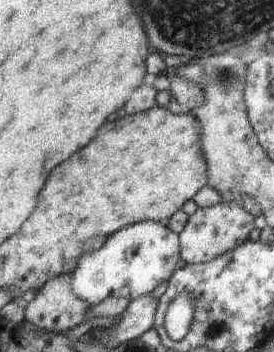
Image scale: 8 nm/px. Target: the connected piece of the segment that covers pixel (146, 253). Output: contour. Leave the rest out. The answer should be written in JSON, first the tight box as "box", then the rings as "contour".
{"box":[72,221,180,305],"contour":[[[142,221],[115,231],[98,251],[84,253],[72,271],[72,291],[88,305],[98,305],[108,297],[141,299],[160,283],[168,281],[180,261],[179,234],[162,222]]]}

